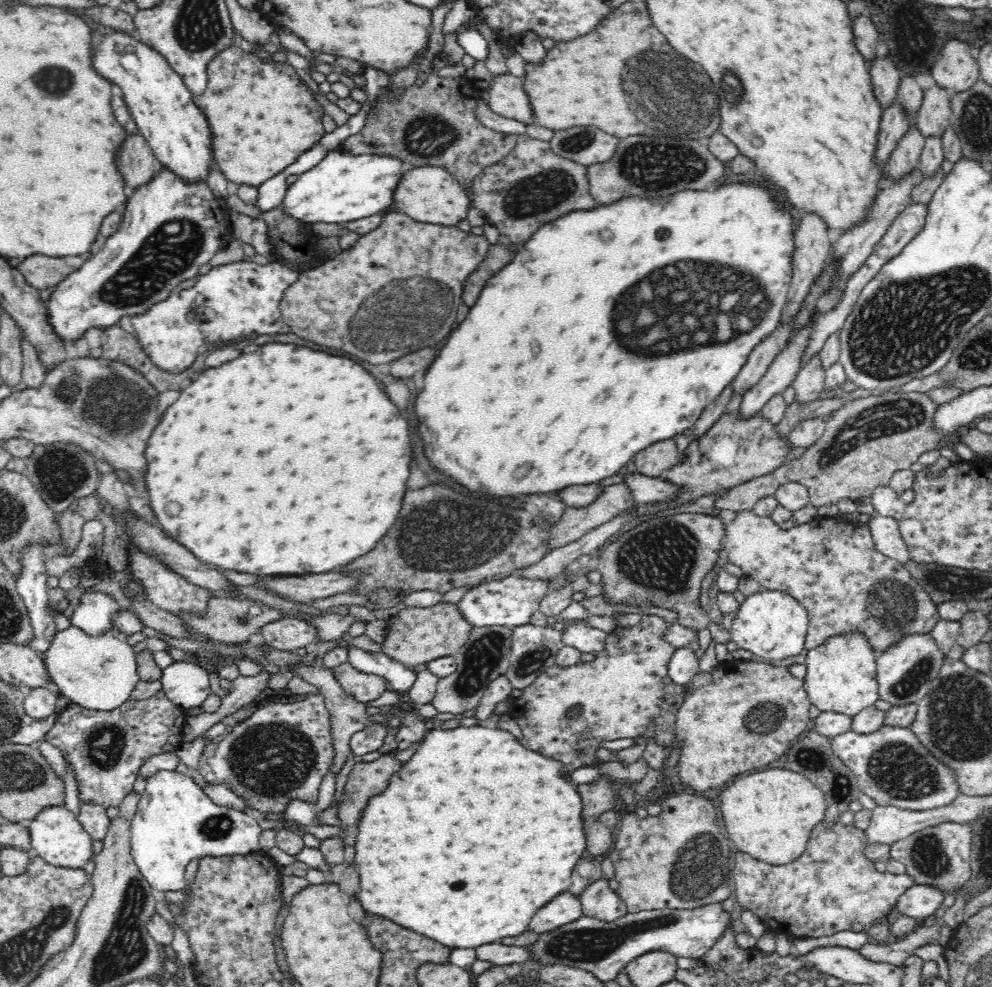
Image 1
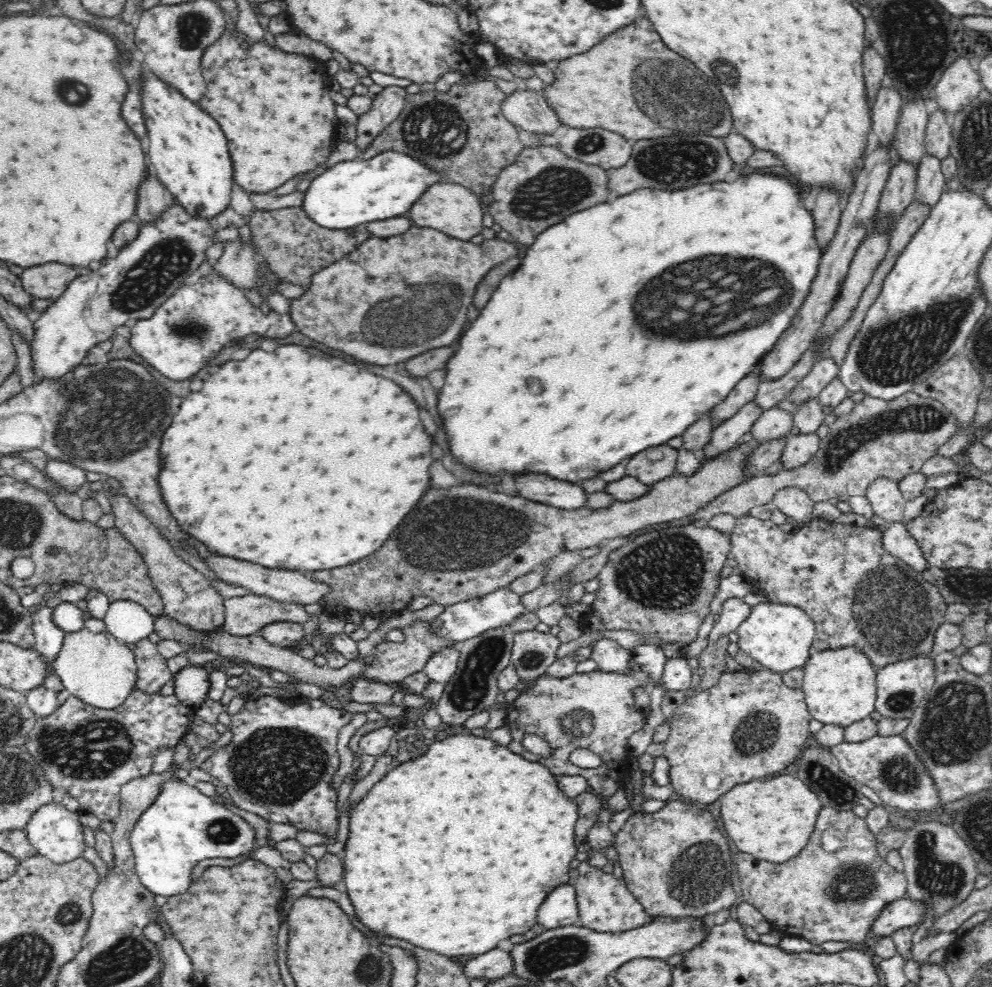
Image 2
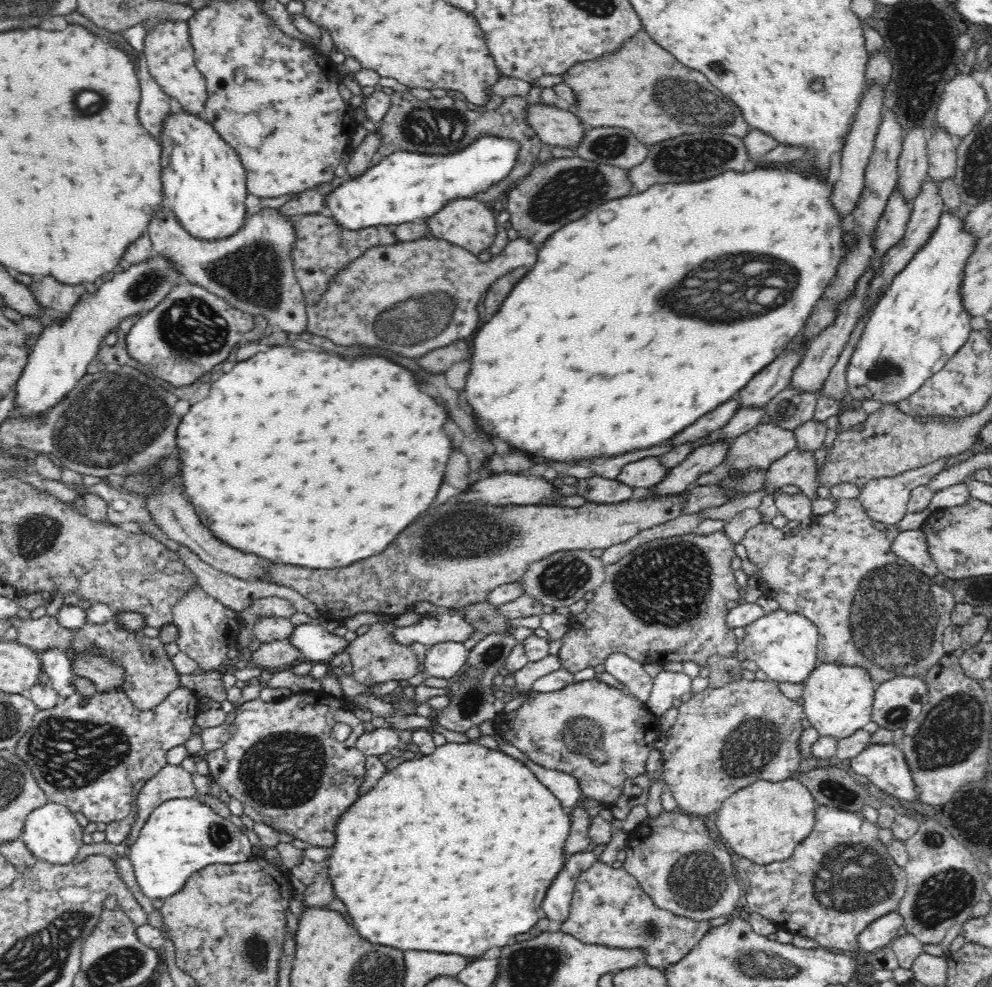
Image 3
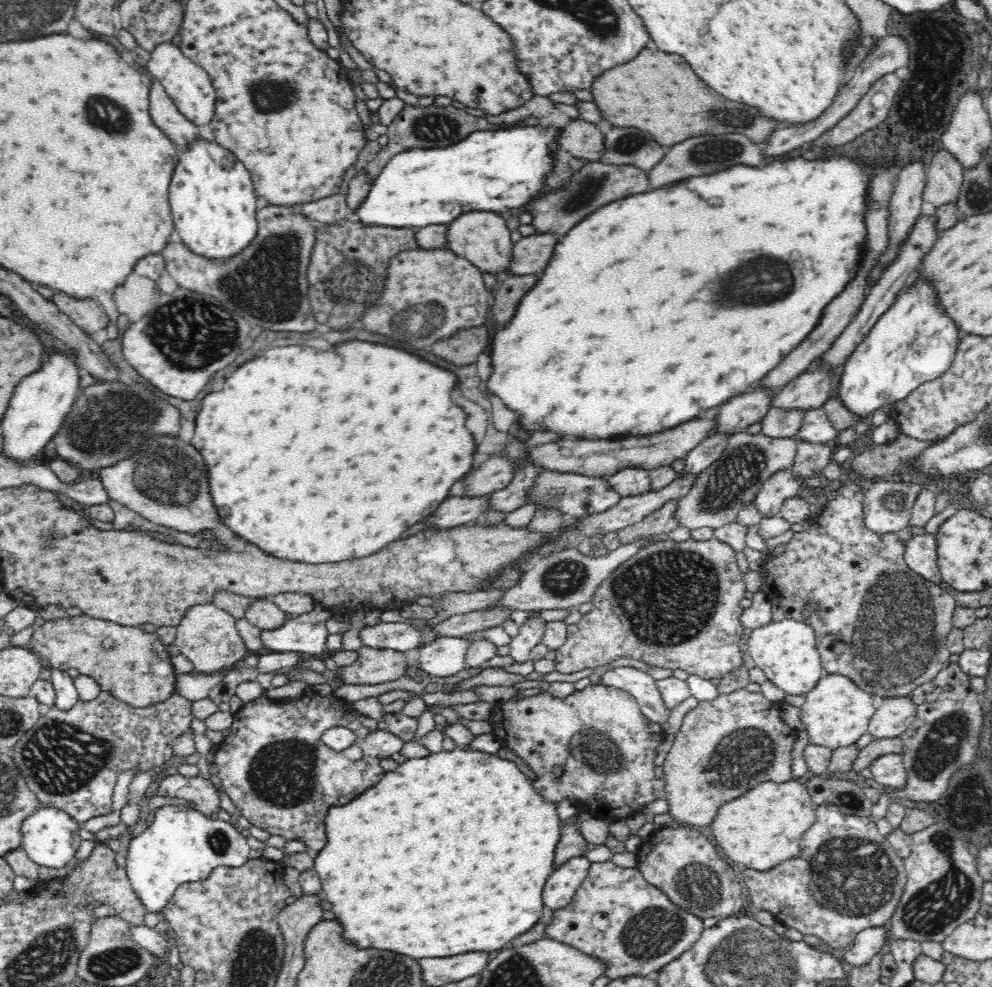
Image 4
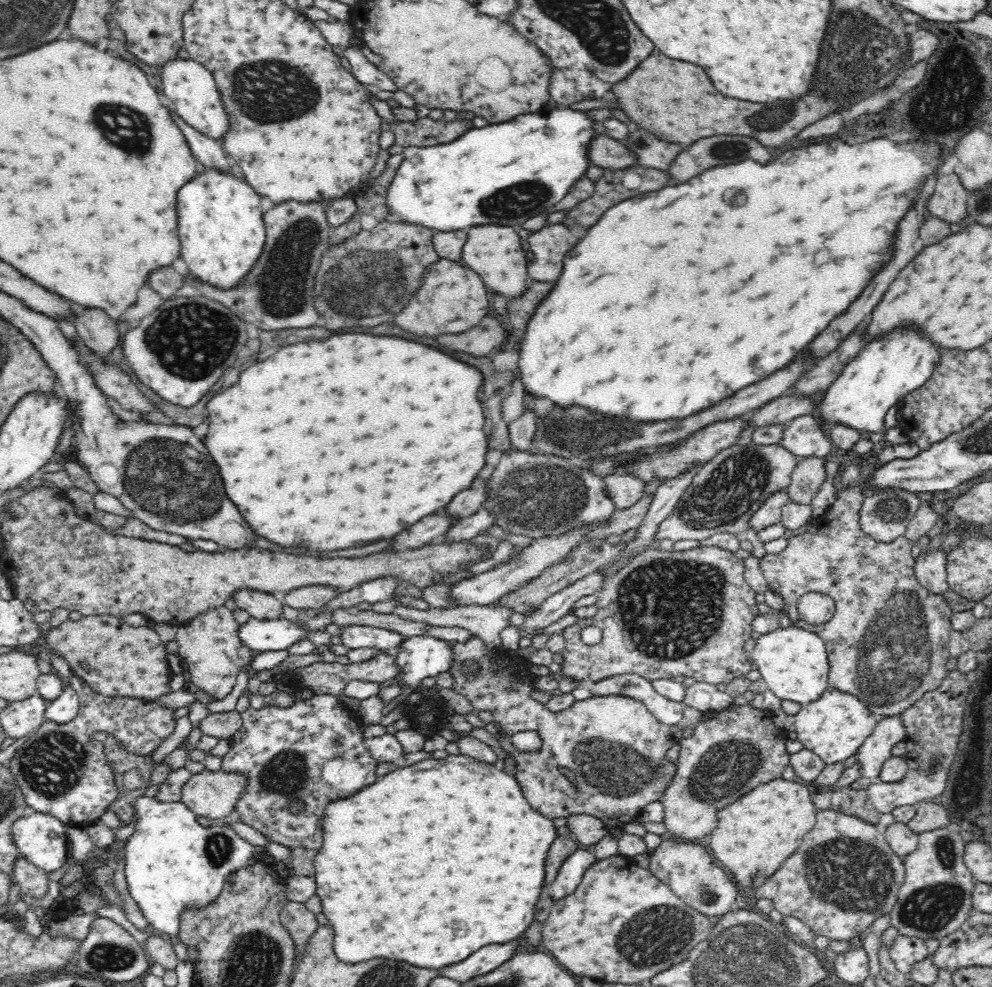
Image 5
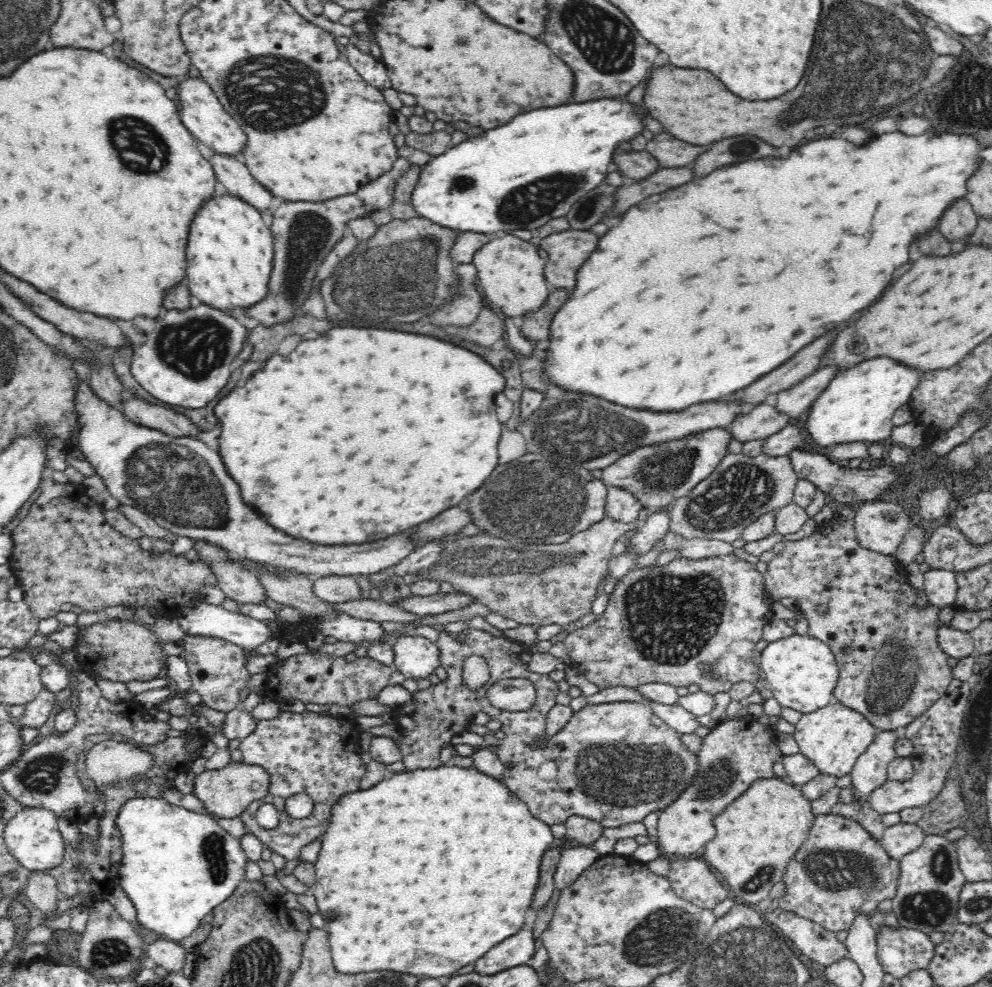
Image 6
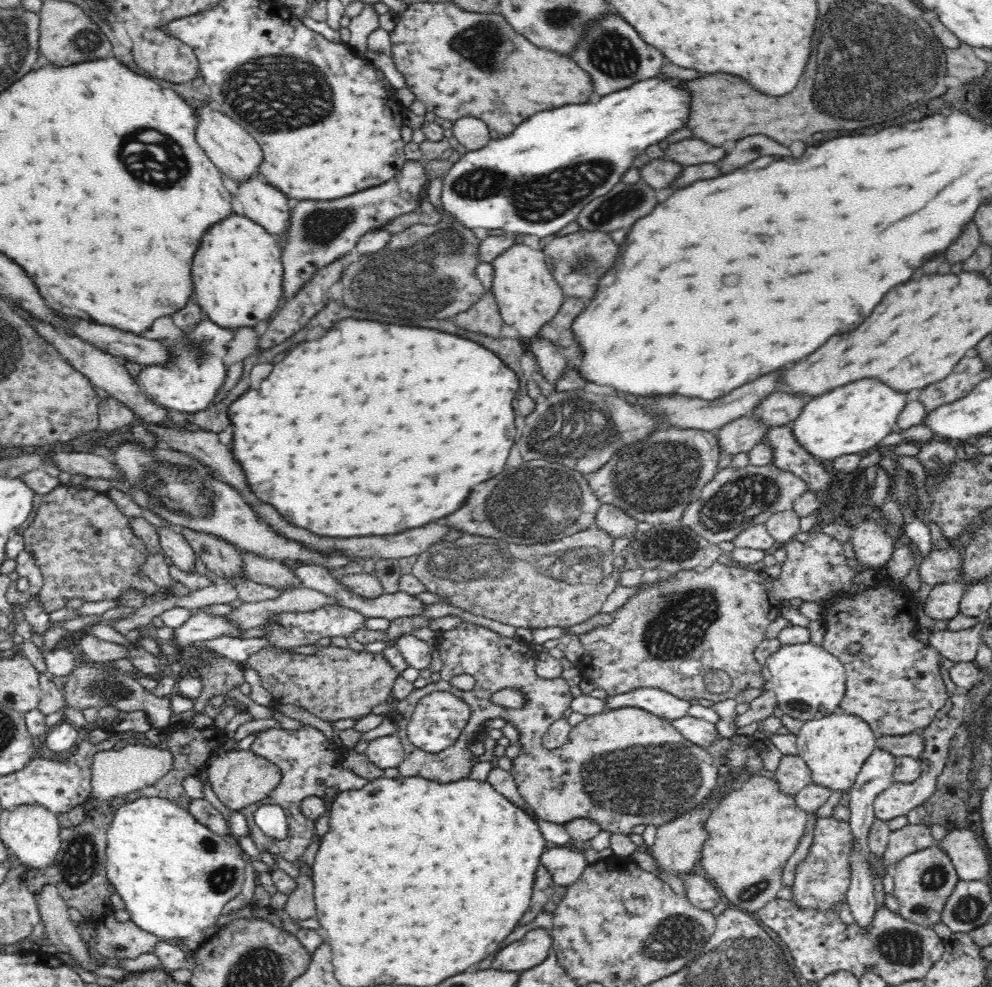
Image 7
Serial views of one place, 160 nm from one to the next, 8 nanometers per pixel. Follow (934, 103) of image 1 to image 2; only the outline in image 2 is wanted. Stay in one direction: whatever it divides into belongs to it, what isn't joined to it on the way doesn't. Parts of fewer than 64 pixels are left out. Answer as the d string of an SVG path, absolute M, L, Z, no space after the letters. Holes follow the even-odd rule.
M939 109L929 119L925 136L927 154L944 160L951 154L952 127L946 122L946 113Z

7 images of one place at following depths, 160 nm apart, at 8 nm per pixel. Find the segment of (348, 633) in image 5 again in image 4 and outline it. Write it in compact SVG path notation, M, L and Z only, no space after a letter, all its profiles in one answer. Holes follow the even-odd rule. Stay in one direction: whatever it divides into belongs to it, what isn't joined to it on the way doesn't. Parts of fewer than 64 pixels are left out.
M381 622L359 630L362 646L406 652L420 645L420 631L408 623Z

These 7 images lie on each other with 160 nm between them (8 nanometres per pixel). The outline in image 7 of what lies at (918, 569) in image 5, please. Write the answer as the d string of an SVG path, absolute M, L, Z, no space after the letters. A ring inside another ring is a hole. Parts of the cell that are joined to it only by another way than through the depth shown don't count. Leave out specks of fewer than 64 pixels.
M953 581L932 587L923 611L936 621L949 621L959 613L959 604L965 594L966 586Z

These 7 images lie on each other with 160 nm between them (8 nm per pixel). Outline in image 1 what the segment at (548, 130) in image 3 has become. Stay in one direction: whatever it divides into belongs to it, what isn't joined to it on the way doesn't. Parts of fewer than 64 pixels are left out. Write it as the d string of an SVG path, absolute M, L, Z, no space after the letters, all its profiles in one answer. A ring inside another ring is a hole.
M510 73L492 76L487 92L487 104L496 114L517 120L526 126L535 123L533 111L530 110L529 96L521 78Z

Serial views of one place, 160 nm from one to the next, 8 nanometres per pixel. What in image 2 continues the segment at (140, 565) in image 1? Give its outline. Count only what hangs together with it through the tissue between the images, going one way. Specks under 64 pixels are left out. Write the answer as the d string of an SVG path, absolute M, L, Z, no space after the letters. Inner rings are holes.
M126 494L114 495L111 498L111 511L114 513L118 532L131 542L132 547L136 548L144 559L153 586L162 597L165 614L198 632L220 632L224 619L224 599L210 586L208 578L175 554L170 541L161 535L157 527L136 508Z

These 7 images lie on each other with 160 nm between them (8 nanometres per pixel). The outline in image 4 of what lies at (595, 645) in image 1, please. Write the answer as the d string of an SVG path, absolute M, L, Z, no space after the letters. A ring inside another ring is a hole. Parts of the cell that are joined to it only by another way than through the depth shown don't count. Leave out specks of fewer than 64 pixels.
M630 666L616 667L601 672L601 678L597 683L630 693L650 721L661 726L666 725L671 709L662 700L657 681L650 672Z

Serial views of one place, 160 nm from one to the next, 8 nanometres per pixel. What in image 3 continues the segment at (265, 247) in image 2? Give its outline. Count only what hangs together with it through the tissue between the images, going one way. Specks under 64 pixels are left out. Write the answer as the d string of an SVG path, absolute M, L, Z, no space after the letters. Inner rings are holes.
M305 214L303 219L299 223L293 223L293 226L297 230L297 240L294 240L291 258L307 306L318 304L338 272L348 268L350 263L361 257L370 247L395 245L400 242L391 227L380 225L349 230L339 226L332 218L326 218L321 214Z

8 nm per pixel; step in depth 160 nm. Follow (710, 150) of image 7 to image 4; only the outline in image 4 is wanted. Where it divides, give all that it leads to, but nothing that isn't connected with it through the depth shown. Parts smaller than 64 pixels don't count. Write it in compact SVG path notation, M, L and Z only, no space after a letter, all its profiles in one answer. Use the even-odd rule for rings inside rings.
M610 128L605 134L604 162L632 165L650 172L664 156L652 134L638 128Z

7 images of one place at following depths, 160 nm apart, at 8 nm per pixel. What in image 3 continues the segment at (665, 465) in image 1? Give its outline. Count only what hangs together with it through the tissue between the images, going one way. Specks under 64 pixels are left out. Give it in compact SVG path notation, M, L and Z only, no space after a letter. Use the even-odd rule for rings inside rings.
M646 457L624 465L615 479L641 492L658 484L666 476L667 471L658 461L658 457Z

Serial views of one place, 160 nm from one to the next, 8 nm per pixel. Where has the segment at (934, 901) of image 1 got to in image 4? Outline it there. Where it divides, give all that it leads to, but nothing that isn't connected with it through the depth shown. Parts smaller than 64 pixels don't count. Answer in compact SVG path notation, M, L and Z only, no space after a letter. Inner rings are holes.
M887 926L864 929L857 934L852 948L842 956L843 962L853 967L865 965L880 948L887 946L890 939Z

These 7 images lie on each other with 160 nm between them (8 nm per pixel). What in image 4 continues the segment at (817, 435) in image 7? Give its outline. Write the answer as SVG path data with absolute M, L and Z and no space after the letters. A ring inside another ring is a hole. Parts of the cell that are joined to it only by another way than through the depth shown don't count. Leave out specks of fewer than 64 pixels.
M927 282L907 286L873 327L843 364L834 386L836 399L865 421L883 405L892 406L921 384L942 376L950 368L959 344L954 322L938 310L936 294Z

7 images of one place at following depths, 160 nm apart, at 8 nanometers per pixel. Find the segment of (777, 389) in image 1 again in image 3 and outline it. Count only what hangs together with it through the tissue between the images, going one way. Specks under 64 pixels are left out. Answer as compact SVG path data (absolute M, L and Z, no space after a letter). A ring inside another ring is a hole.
M714 443L704 445L693 451L678 465L667 471L666 476L649 487L647 490L656 495L669 495L670 493L681 493L688 486L692 486L697 480L720 465L726 456L728 443Z

